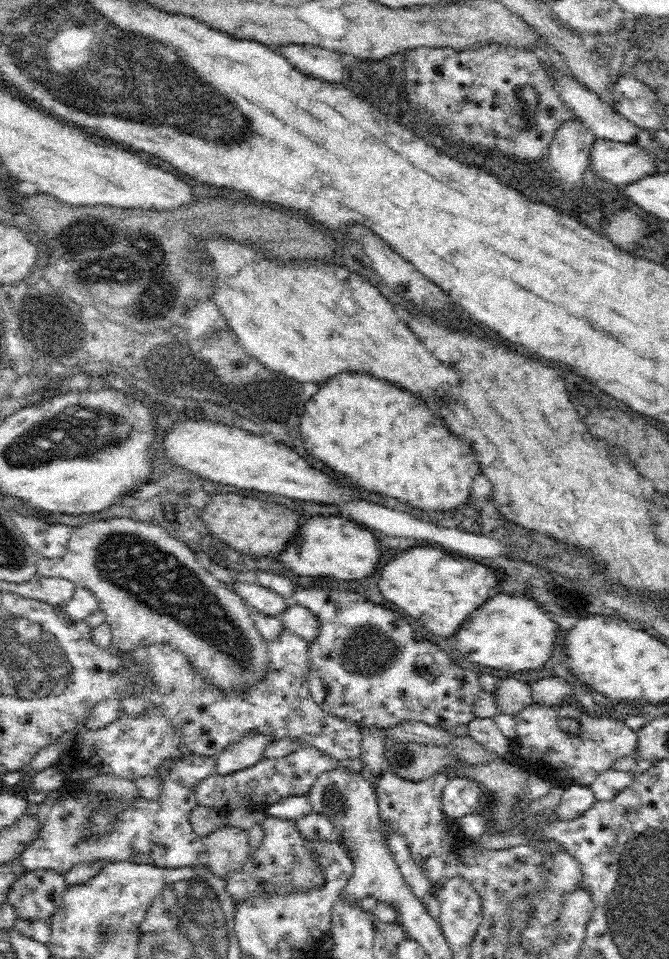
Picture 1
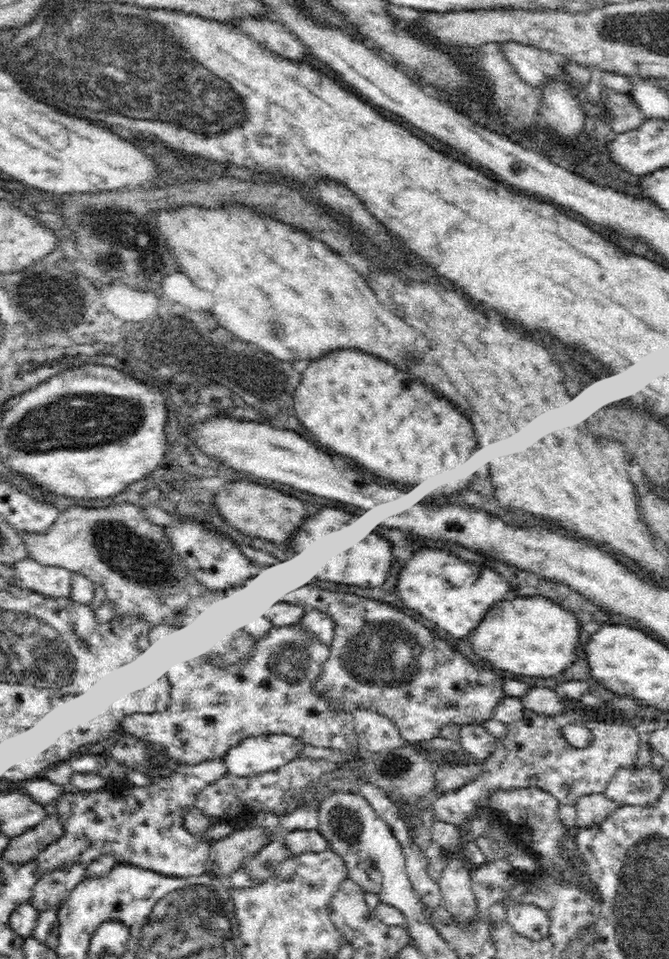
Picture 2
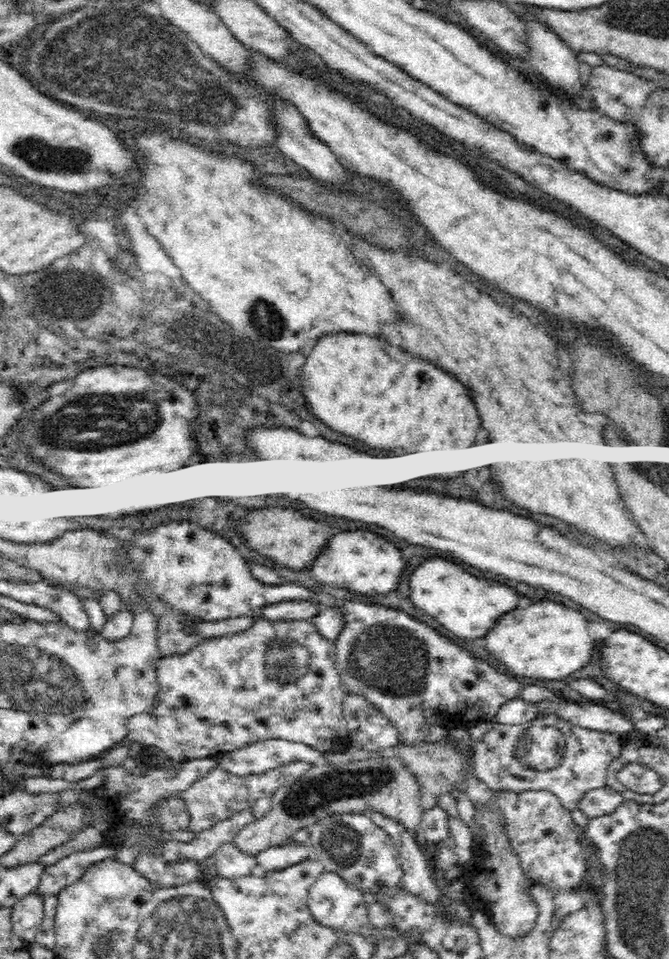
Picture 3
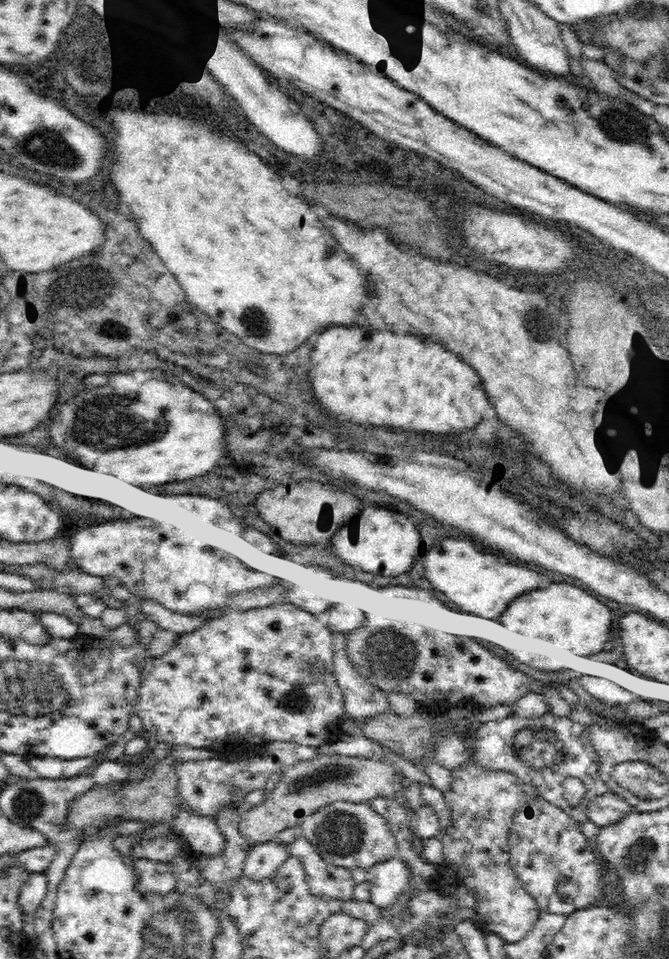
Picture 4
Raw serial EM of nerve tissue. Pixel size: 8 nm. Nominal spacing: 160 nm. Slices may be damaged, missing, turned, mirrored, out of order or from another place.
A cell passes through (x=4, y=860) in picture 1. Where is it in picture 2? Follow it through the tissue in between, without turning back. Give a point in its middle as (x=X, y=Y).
(x=24, y=849)

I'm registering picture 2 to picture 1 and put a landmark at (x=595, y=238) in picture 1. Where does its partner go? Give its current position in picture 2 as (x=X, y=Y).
(x=590, y=229)

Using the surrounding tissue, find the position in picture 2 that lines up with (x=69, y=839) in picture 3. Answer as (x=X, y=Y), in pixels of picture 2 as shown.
(x=74, y=835)

